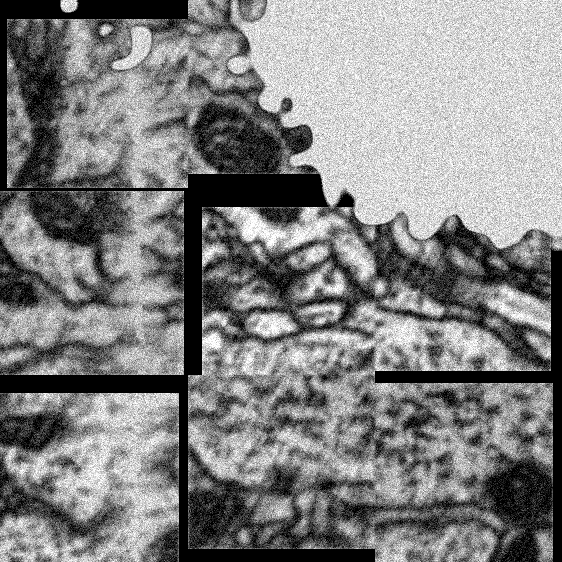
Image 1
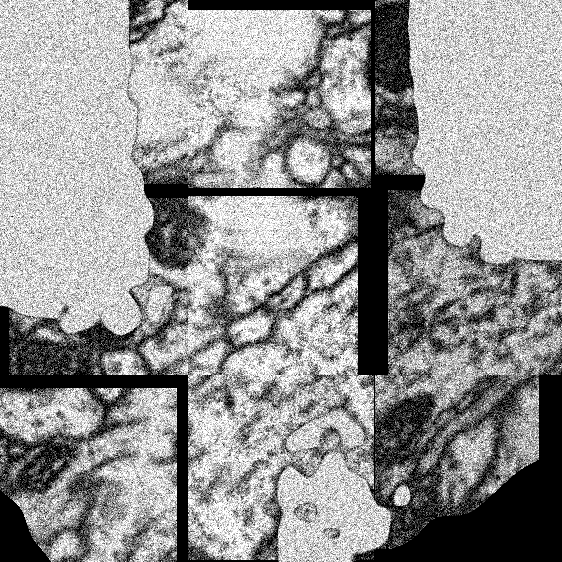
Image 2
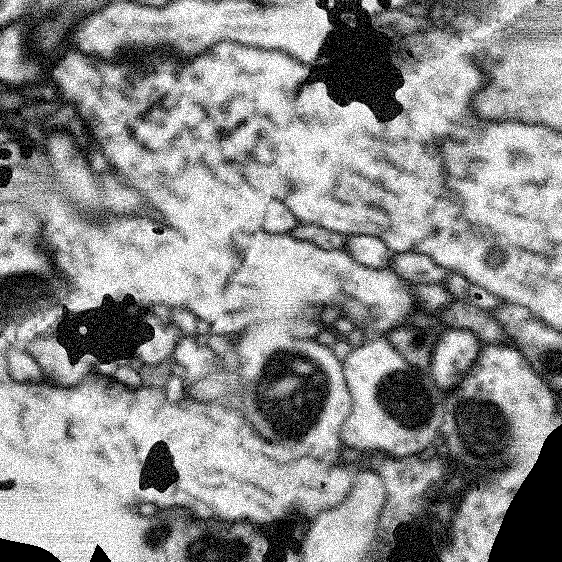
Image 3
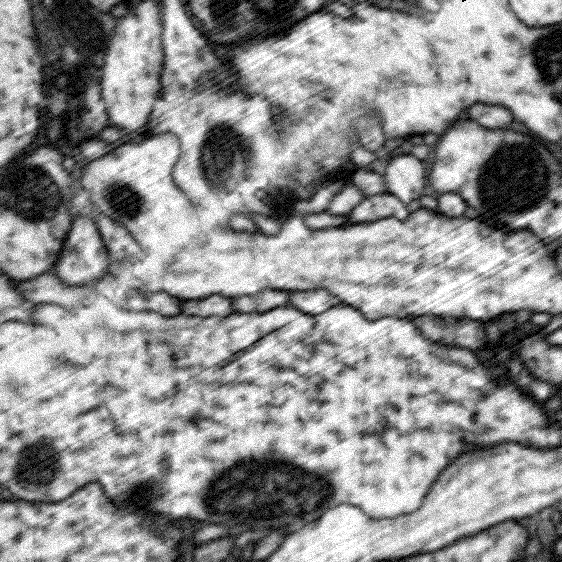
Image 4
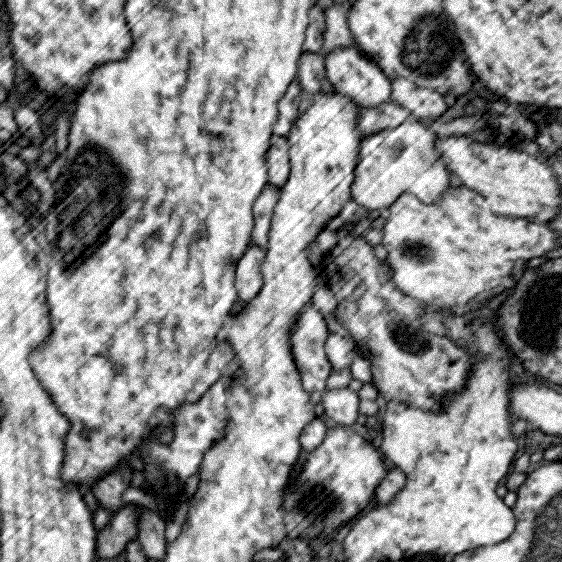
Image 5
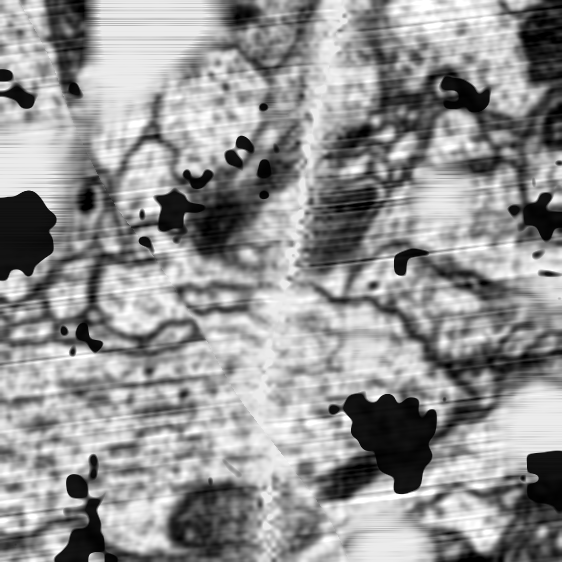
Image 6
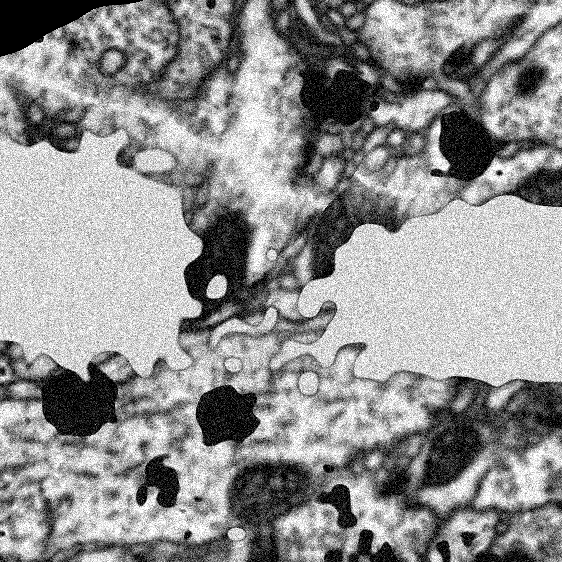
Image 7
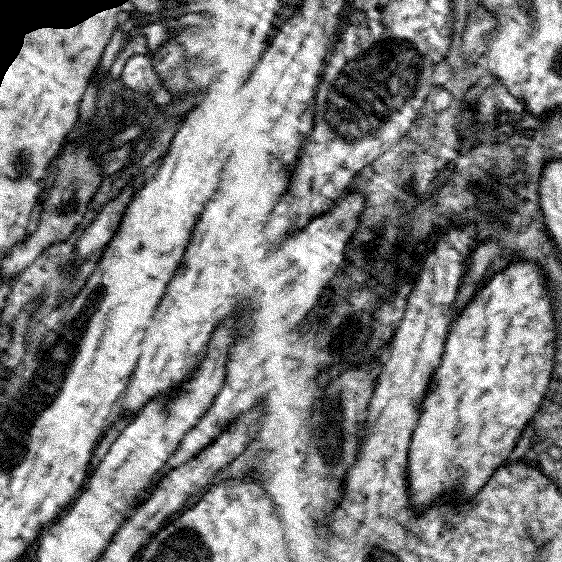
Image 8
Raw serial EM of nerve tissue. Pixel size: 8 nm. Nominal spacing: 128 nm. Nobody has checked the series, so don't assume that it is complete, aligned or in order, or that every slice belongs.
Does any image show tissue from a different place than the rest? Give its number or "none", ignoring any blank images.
8

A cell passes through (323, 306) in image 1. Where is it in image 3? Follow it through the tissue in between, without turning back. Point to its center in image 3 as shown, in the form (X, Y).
(328, 239)

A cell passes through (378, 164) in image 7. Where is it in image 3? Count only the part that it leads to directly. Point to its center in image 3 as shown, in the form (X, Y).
(187, 353)

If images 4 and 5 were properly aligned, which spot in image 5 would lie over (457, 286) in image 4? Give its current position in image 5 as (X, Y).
(232, 454)

